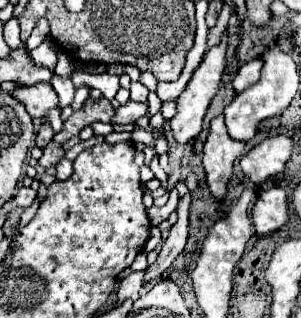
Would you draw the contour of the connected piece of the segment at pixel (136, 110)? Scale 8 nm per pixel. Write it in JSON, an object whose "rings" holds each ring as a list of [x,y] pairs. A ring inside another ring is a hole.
{"rings":[[[129,100],[125,106],[115,110],[113,124],[135,124],[141,116],[145,116],[145,112],[147,112],[147,104],[139,104],[139,102]]]}

